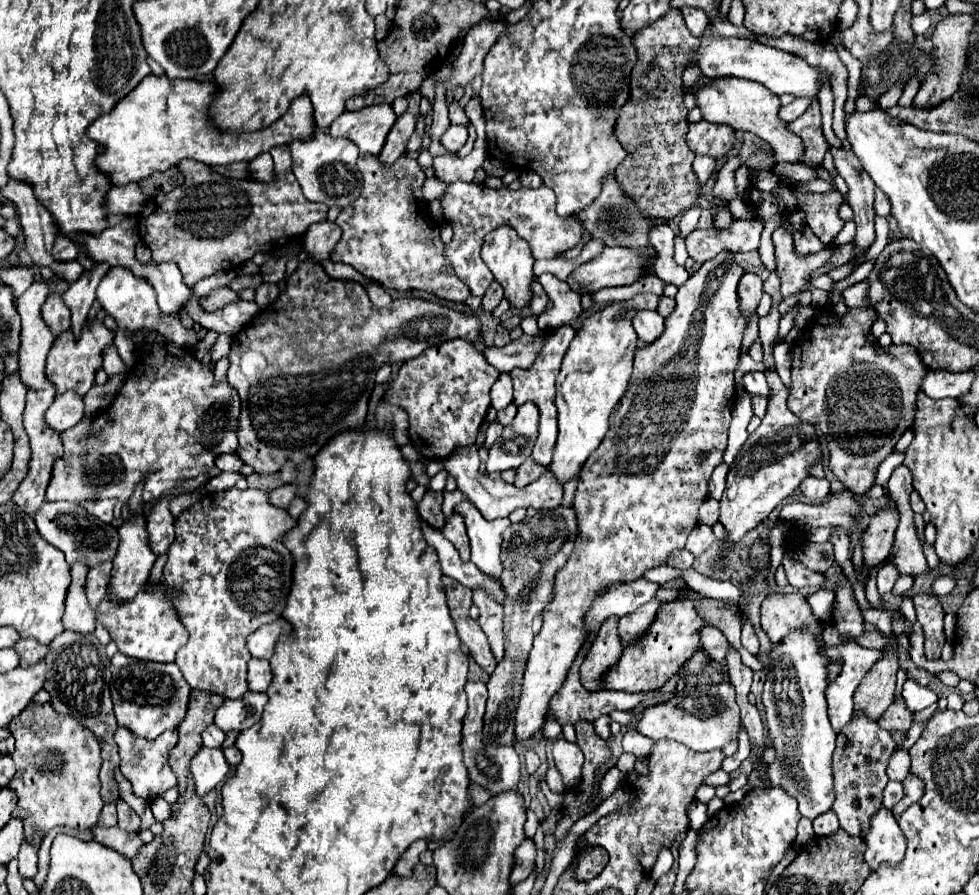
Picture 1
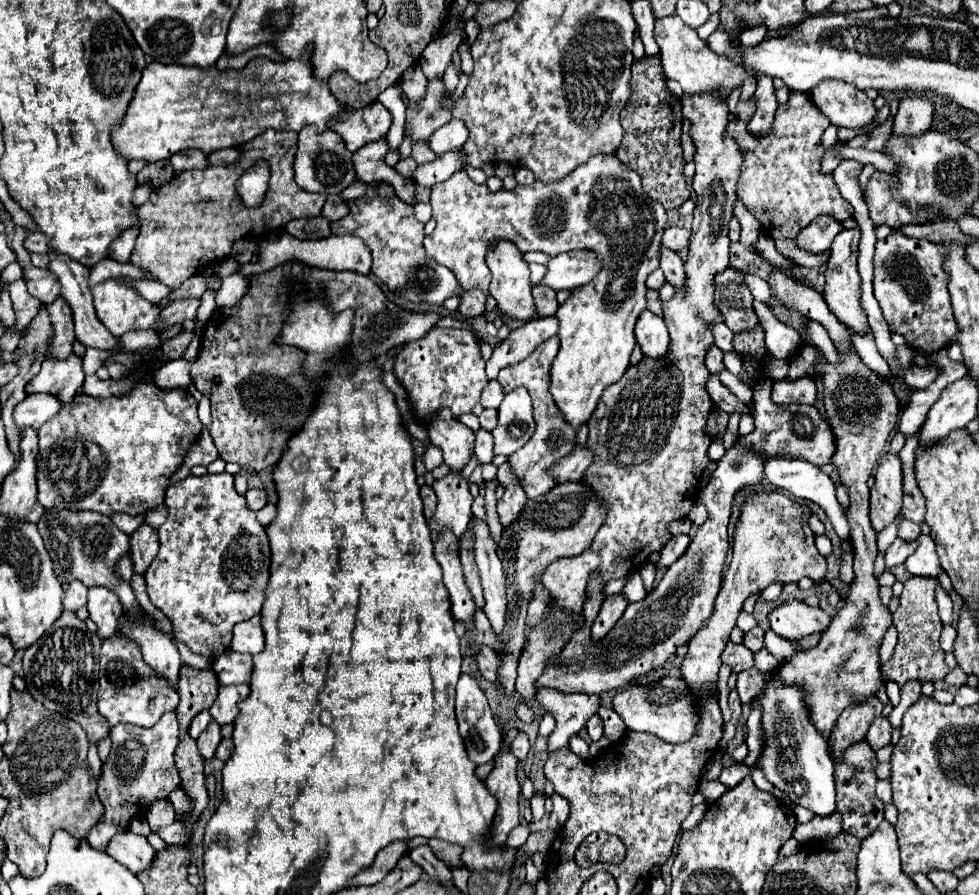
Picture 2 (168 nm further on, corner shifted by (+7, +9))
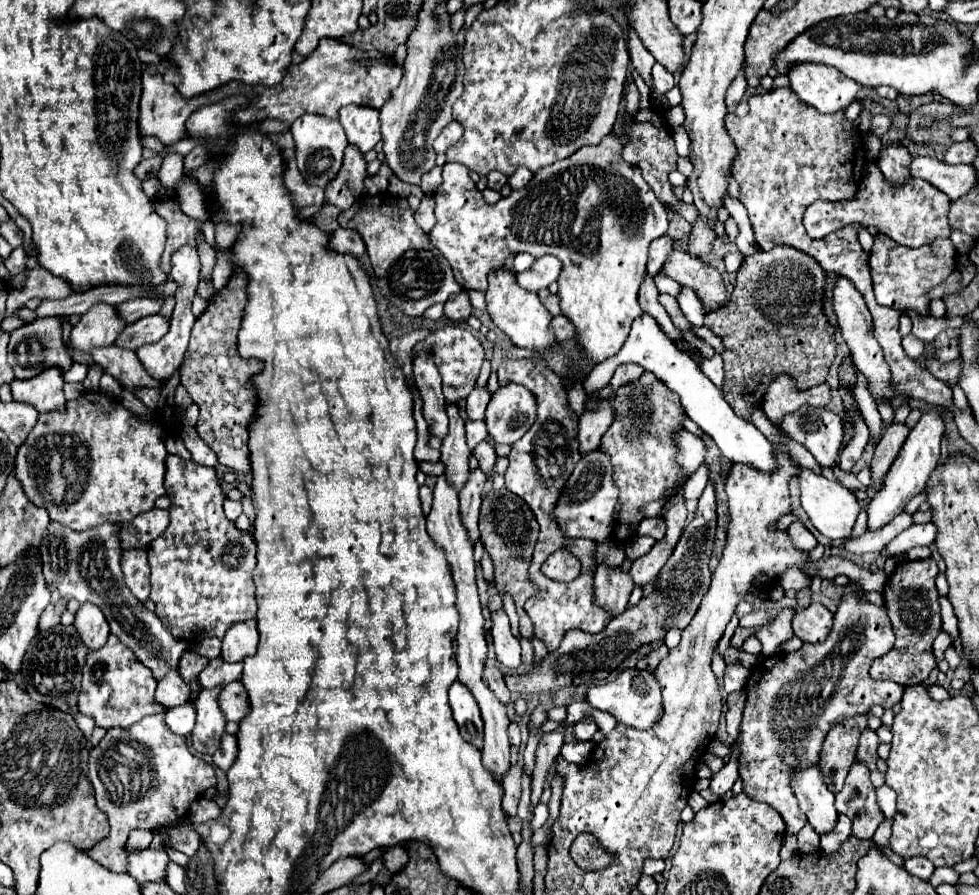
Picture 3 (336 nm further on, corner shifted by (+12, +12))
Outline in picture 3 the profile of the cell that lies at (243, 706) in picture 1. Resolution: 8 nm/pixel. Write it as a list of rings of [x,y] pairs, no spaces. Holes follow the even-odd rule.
[[[229,682],[223,686],[223,692],[219,696],[219,706],[229,722],[241,722],[245,714],[249,714],[249,700],[247,690],[241,682]]]

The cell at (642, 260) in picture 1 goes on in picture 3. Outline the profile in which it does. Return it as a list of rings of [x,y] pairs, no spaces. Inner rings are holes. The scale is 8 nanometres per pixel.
[[[543,256],[533,262],[533,266],[525,272],[515,272],[517,284],[529,292],[539,292],[557,280],[561,272],[561,262],[555,256]]]

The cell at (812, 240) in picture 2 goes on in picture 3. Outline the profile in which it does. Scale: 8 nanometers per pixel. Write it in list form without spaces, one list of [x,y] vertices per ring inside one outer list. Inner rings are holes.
[[[869,164],[865,174],[867,182],[861,182],[859,192],[853,200],[845,202],[817,200],[807,208],[803,224],[811,238],[823,238],[853,222],[877,226],[883,234],[909,248],[919,248],[923,244],[929,244],[937,238],[947,238],[951,234],[951,226],[947,220],[951,200],[947,198],[947,194],[939,192],[929,182],[917,178],[911,178],[903,188],[891,188],[883,178],[883,174],[879,172],[879,168],[875,168],[875,164]]]

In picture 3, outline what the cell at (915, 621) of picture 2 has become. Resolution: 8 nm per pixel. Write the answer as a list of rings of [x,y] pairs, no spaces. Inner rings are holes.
[[[933,558],[927,560],[903,560],[897,564],[893,574],[887,578],[883,588],[885,608],[889,612],[893,632],[895,632],[895,648],[885,656],[877,658],[871,664],[871,676],[875,680],[893,680],[901,686],[921,684],[935,666],[933,656],[933,640],[935,640],[935,612],[937,612],[937,634],[941,632],[941,614],[939,614],[939,594],[935,588],[937,564]]]

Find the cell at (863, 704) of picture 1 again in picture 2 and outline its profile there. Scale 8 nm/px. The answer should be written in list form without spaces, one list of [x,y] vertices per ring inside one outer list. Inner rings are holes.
[[[872,695],[864,703],[856,703],[852,707],[846,707],[836,721],[836,729],[832,731],[832,743],[830,751],[834,761],[840,761],[844,749],[852,743],[858,743],[866,737],[866,731],[876,715],[882,713],[882,701]]]

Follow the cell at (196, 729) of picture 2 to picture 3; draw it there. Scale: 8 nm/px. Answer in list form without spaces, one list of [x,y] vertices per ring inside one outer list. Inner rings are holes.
[[[183,704],[177,708],[169,708],[165,712],[165,724],[171,732],[187,736],[195,726],[195,708],[193,704]]]

